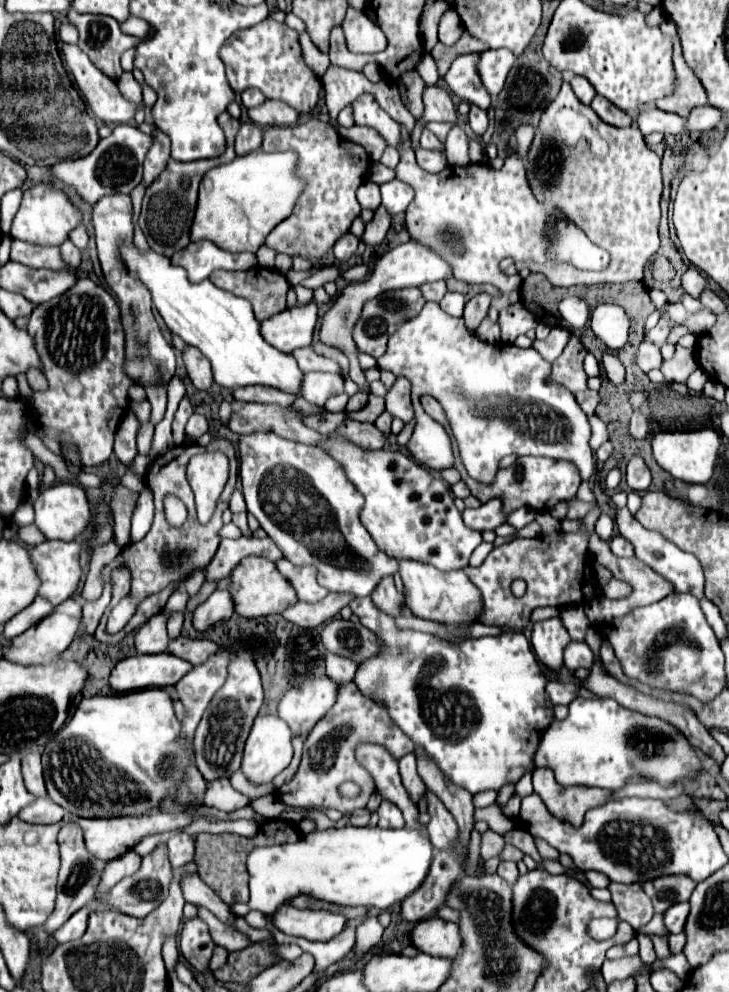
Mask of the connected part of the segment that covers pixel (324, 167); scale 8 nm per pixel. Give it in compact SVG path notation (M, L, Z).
M317 118L287 128L267 128L263 132L261 148L265 152L295 150L299 154L299 174L307 180L307 188L299 198L293 214L275 226L275 230L265 240L265 246L291 258L301 256L311 260L313 266L319 266L335 242L349 232L351 222L361 212L355 192L369 172L367 152L363 146L343 140L335 130Z

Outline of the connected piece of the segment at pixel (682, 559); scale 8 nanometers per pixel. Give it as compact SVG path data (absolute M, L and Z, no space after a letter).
M627 508L617 510L617 528L621 532L623 538L627 538L633 548L635 548L635 556L647 564L649 568L653 568L655 572L659 572L659 576L663 576L667 582L673 584L675 592L687 592L693 594L695 598L703 598L703 570L699 560L693 554L687 554L683 550L679 550L675 544L671 544L669 540L665 540L661 534L645 530Z

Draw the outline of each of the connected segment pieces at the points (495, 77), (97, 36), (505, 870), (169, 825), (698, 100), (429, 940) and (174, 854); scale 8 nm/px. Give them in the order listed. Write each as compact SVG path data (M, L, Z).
M507 48L499 50L485 50L479 54L479 64L477 64L477 74L481 78L481 84L487 88L487 92L495 98L503 84L505 78L515 62L515 56Z
M69 10L67 18L79 30L79 48L91 58L91 62L111 78L119 78L123 68L119 56L139 44L137 38L121 32L119 22L111 16L79 14Z
M501 862L497 874L501 878L505 878L509 884L513 884L517 880L517 876L519 876L519 870L517 870L517 864L515 862Z
M153 810L151 816L145 814L145 816L121 816L121 818L109 818L109 820L99 820L99 818L79 818L79 816L71 816L71 814L65 814L63 822L77 822L81 828L83 828L83 834L85 834L85 846L87 850L95 856L95 858L101 858L105 862L121 856L123 852L131 850L143 836L151 836L151 834L173 834L175 830L191 824L191 818L187 814L177 814L177 812L159 812L159 810Z
M665 20L661 24L663 32L673 36L673 66L677 76L677 94L671 98L663 98L659 100L659 108L667 110L667 112L679 112L681 116L687 116L687 112L693 106L701 106L707 104L707 94L701 86L701 82L697 80L697 76L686 64L681 43L675 26L669 24L669 20Z
M439 916L419 922L411 932L411 942L421 952L445 958L455 958L463 946L459 926Z
M175 834L175 836L171 836L167 840L167 848L169 848L171 868L181 868L183 864L189 864L193 860L195 844L193 844L191 836L187 836L187 834Z

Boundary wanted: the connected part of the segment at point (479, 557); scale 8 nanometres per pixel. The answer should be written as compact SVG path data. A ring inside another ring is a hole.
M481 542L481 546L473 552L473 556L471 556L471 566L479 566L483 560L485 560L485 556L491 552L491 548L493 548L493 544L487 544L487 542Z

